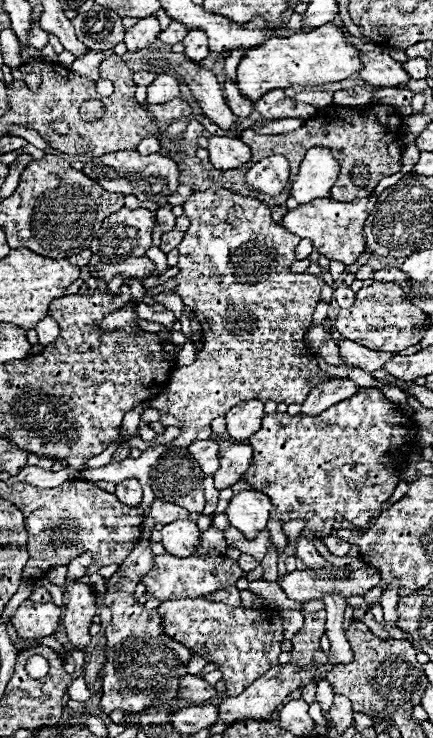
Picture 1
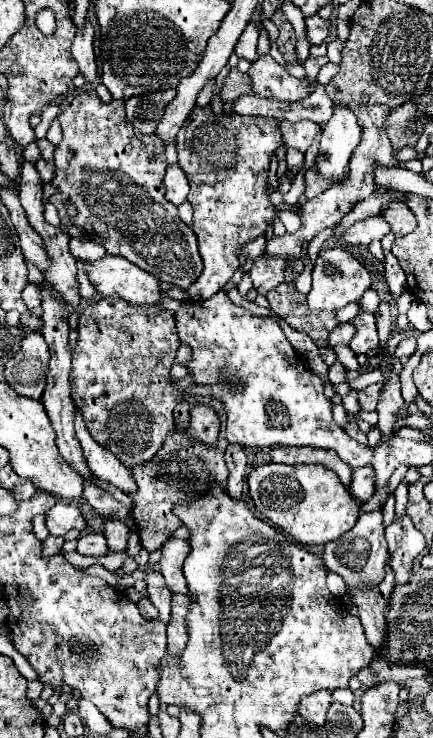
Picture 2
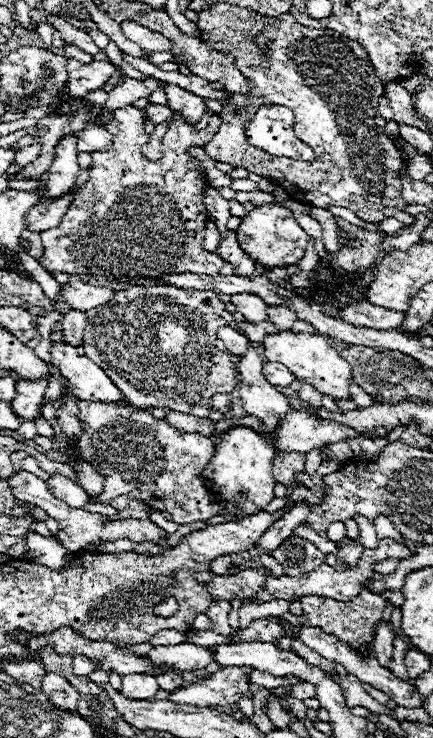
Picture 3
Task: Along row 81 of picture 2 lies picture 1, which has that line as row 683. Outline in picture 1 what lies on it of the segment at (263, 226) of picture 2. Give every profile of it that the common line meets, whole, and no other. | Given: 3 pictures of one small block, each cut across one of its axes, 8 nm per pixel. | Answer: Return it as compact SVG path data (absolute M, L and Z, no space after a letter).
M196 596L196 598L166 600L160 604L158 614L162 618L162 628L168 636L176 638L178 642L182 642L184 646L188 646L192 652L200 656L210 654L210 662L216 662L222 666L222 680L226 682L226 696L240 694L248 684L252 684L252 680L260 678L260 674L264 674L266 670L278 664L278 654L282 652L280 644L284 640L282 616L278 610L266 608L262 612L262 610L252 610L252 608L232 608L224 602L210 602L204 596Z

